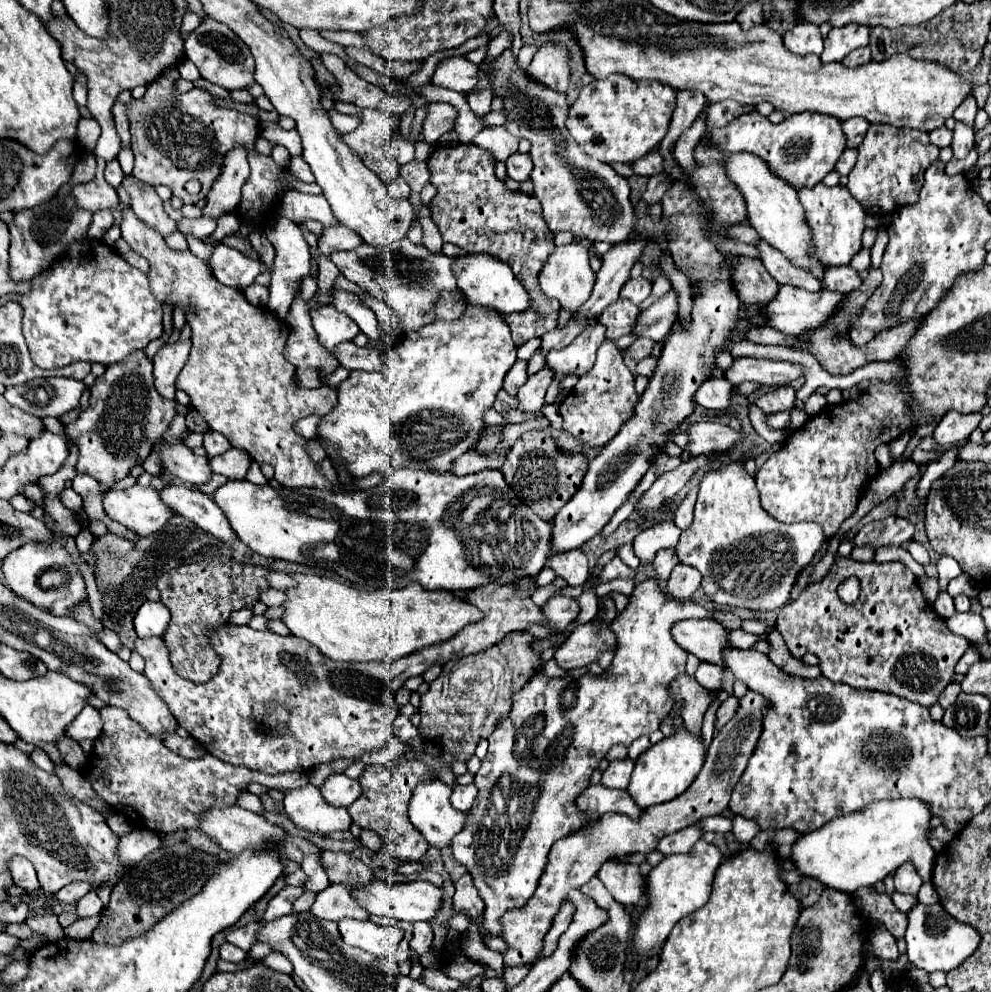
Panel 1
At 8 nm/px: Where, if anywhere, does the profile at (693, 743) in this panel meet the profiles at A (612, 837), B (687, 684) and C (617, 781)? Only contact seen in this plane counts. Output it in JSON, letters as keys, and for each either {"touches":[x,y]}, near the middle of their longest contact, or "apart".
{"A":{"touches":[683,791]},"B":{"touches":[688,731]},"C":{"touches":[631,775]}}

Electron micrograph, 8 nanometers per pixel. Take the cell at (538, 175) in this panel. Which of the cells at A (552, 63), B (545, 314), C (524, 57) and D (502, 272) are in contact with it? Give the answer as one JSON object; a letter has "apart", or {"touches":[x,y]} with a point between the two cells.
{"A":{"touches":[542,84]},"B":{"touches":[542,214]},"C":{"touches":[517,66]},"D":"apart"}

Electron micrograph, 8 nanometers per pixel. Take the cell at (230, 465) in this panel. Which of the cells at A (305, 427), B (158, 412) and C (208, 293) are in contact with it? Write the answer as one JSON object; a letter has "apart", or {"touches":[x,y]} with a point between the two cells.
{"A":"apart","B":"apart","C":{"touches":[243,450]}}

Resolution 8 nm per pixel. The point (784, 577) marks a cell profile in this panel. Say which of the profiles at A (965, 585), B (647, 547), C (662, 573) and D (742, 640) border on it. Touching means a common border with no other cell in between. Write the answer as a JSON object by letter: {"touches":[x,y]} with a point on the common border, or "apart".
{"A":"apart","B":{"touches":[678,538]},"C":{"touches":[676,554]},"D":"apart"}

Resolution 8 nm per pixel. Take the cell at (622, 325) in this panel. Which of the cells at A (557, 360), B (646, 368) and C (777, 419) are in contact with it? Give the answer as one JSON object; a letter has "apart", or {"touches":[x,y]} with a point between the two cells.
{"A":{"touches":[605,328]},"B":"apart","C":"apart"}

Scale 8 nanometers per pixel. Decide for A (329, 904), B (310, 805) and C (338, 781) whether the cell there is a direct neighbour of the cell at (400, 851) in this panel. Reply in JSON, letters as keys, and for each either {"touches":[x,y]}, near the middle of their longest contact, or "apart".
{"A":"apart","B":{"touches":[349,815]},"C":{"touches":[359,795]}}

